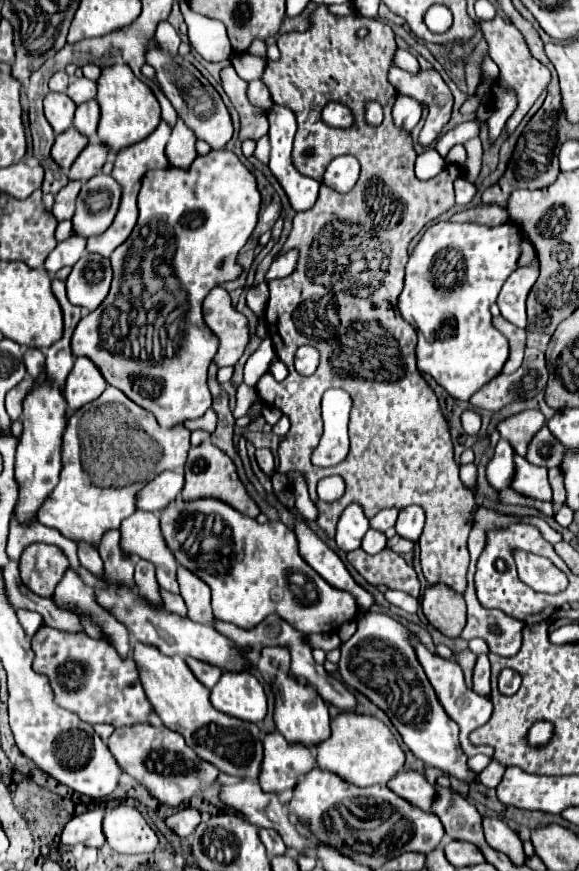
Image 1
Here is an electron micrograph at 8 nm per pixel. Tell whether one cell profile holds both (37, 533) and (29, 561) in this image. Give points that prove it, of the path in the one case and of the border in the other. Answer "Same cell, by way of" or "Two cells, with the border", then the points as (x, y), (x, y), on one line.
Two cells, with the border (18, 561), (24, 548), (27, 548), (30, 544), (53, 544), (58, 546), (68, 557), (69, 569)

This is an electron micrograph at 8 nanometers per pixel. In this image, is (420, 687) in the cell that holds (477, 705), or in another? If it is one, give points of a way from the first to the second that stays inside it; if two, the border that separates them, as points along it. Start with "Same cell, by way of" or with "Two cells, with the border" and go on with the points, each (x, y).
Two cells, with the border (414, 649), (418, 662), (422, 665), (430, 684), (436, 691), (440, 704), (442, 704), (446, 714), (458, 724), (460, 741)

